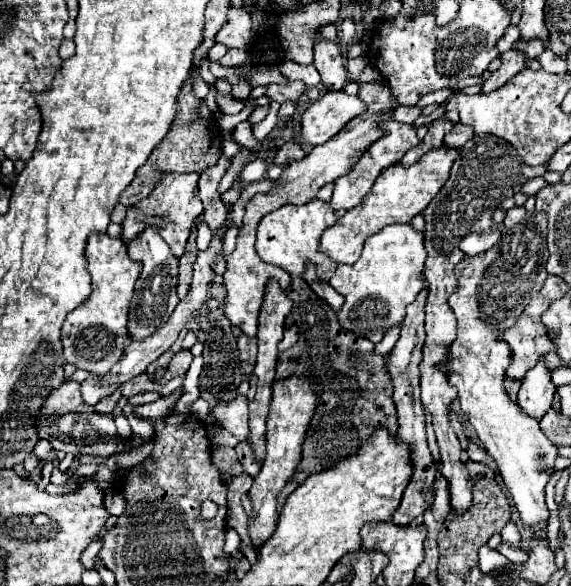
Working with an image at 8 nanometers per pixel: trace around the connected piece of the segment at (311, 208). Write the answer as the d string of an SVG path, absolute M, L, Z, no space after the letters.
M311 199L309 203L297 205L297 207L285 205L277 211L271 211L269 215L265 215L261 219L261 225L257 227L255 251L263 261L273 263L277 267L283 267L291 275L301 275L305 269L305 263L315 263L317 275L323 281L329 281L333 271L337 269L337 263L333 263L329 257L319 253L319 237L327 227L333 227L343 213L345 211L331 209L331 205L321 199Z

